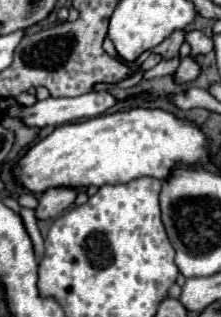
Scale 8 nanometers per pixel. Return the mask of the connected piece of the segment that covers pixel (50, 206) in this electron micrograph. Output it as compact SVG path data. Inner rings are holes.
M74 187L48 189L40 197L40 203L36 207L36 217L38 219L54 219L54 217L58 217L62 211L66 211L74 203L76 195L78 195L78 189L74 189Z

